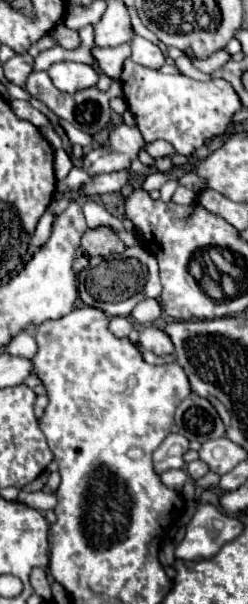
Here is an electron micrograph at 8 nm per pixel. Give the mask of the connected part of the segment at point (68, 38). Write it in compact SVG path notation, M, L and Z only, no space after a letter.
M58 23L52 31L50 31L50 35L56 39L56 43L60 45L60 47L64 47L64 49L76 49L76 47L80 47L80 37L78 37L78 33L76 31L72 31L72 29L68 29L64 23Z

